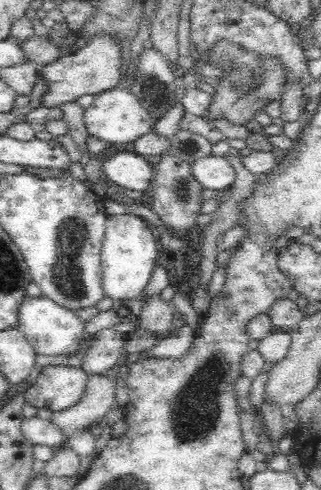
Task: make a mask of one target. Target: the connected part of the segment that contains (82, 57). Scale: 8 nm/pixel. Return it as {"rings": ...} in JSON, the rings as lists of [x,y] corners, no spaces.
{"rings":[[[97,33],[89,41],[84,42],[84,47],[71,51],[70,54],[62,55],[57,61],[43,65],[40,75],[45,78],[48,88],[42,95],[42,103],[45,107],[57,107],[76,101],[82,95],[98,93],[120,86],[120,65],[122,64],[122,45],[110,35]]]}

